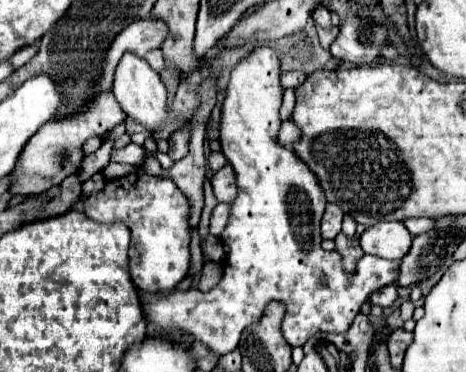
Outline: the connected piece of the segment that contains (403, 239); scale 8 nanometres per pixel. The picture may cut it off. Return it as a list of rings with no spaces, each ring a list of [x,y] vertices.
[[[379,222],[373,228],[367,228],[359,242],[365,254],[387,260],[401,260],[411,248],[411,234],[403,222]]]

